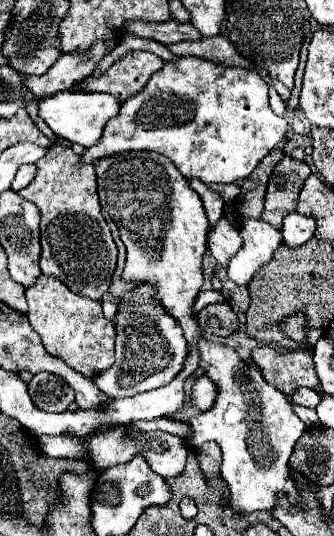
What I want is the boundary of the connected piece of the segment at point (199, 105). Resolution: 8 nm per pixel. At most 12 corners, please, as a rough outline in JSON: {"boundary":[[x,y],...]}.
{"boundary":[[165,62],[83,164],[127,150],[185,178],[247,178],[287,134],[269,84]]}

